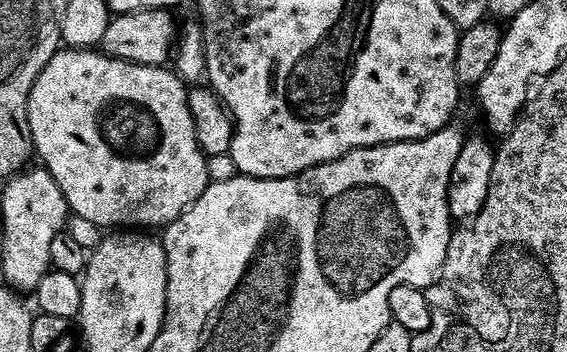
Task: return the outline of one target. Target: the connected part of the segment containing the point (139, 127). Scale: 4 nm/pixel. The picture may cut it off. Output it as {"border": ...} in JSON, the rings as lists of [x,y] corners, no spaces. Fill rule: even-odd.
{"border":[[[60,48],[54,56],[50,56],[46,68],[38,72],[30,88],[28,123],[35,157],[48,169],[50,176],[54,176],[58,188],[62,188],[62,196],[66,196],[68,209],[72,214],[91,220],[95,226],[101,228],[163,228],[173,222],[190,204],[194,204],[198,196],[202,196],[209,183],[208,159],[194,136],[194,120],[188,107],[188,91],[189,87],[184,79],[167,65],[134,64],[121,58],[111,58],[96,48]]]}

